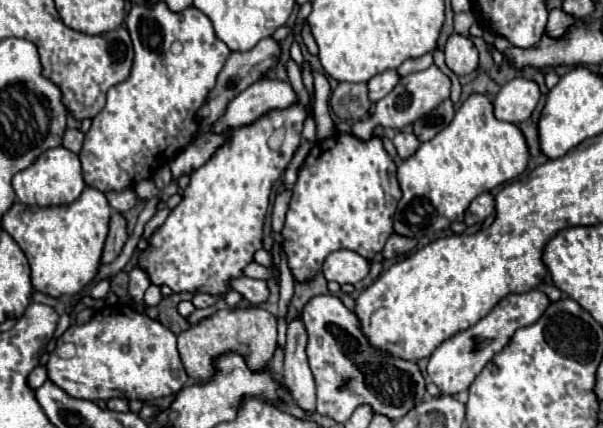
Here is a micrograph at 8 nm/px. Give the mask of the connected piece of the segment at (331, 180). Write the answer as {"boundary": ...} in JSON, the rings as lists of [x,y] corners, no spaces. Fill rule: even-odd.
{"boundary":[[[334,134],[314,144],[294,184],[286,212],[282,248],[298,280],[312,278],[330,252],[352,250],[366,260],[382,252],[392,234],[392,220],[400,200],[396,164],[380,138],[358,140],[352,134]]]}

